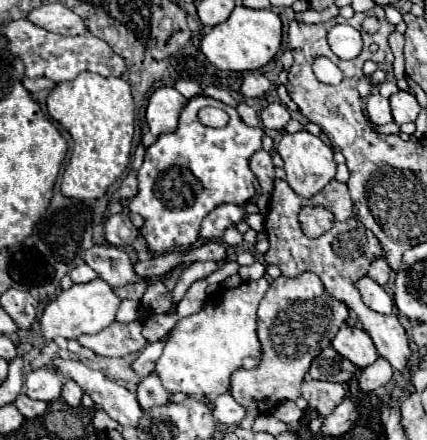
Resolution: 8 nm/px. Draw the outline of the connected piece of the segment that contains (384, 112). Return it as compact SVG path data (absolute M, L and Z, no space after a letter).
M372 93L368 97L368 103L366 103L366 111L368 111L368 117L372 123L376 125L388 125L392 123L392 113L390 113L390 103L388 99L384 99L380 93Z

